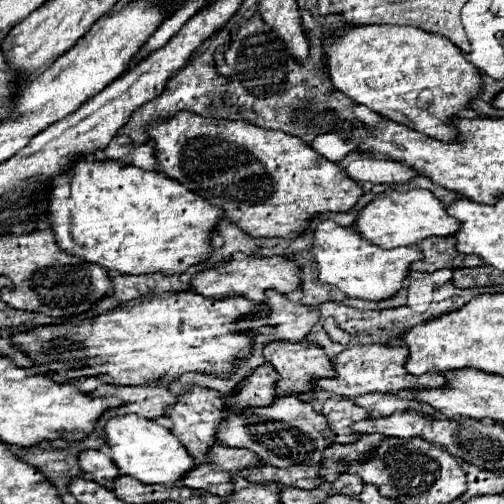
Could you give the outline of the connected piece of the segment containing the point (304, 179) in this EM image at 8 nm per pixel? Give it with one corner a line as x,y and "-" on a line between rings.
180,112
180,116
174,116
168,122
164,120
164,124
156,124
156,128
152,128
152,132
148,134
154,154
158,158
160,172
178,180
210,204
222,206
226,210
226,218
230,218
246,234
256,238
292,240
304,234
308,222
318,214
350,212
364,194
362,186
354,182
342,166
322,158
298,136
280,130
266,130
248,122
212,120
194,116
190,112

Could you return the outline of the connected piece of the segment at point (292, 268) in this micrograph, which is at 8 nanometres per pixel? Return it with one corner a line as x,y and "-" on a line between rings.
248,256
242,260
230,260
228,264
212,270
204,270
194,276
192,290
206,296
206,298
226,298
226,296
244,296
254,302
266,300
266,290
278,290
282,294
298,290
302,284
300,278
300,266
284,256
272,256
272,258
258,258

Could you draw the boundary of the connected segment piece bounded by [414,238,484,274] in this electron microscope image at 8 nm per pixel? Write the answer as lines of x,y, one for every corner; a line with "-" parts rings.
444,238
444,240
424,240
420,244
420,252
424,254
424,260
414,264
416,272
436,272
440,268
474,268
482,266
484,260
476,256
464,256
456,250
456,238

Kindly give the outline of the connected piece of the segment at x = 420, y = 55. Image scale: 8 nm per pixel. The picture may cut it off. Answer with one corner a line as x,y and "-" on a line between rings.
358,26
348,28
344,34
326,40
330,80
336,90
344,92
356,104
364,104
380,116
418,130
440,142
454,142
458,130
452,126
464,110
470,110
470,102
482,94
484,82
480,70
464,58
464,52
440,34
430,34
414,26

